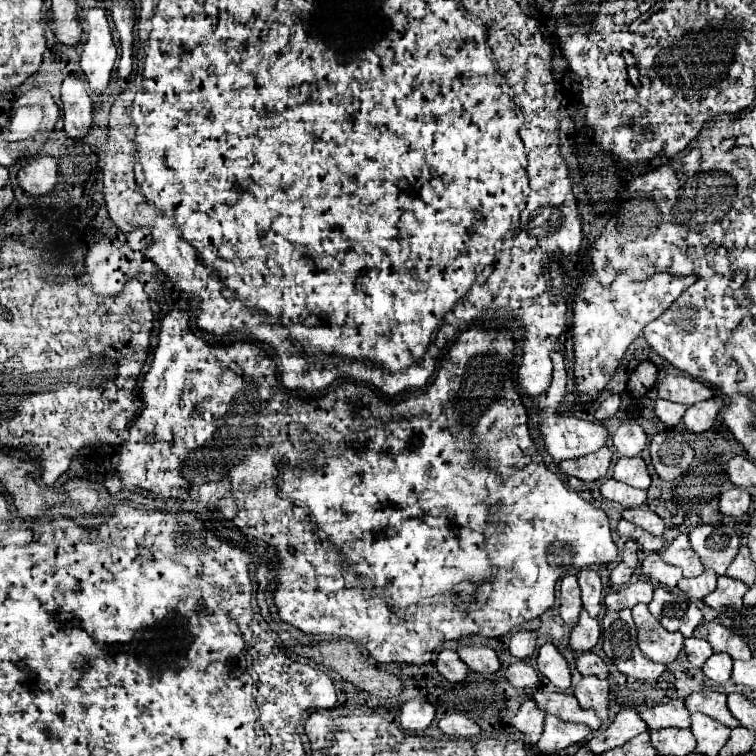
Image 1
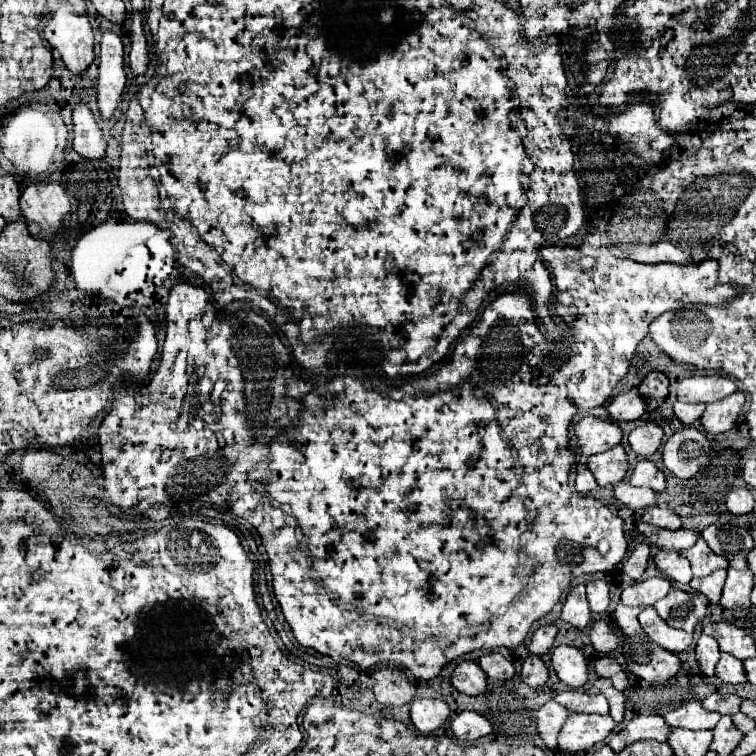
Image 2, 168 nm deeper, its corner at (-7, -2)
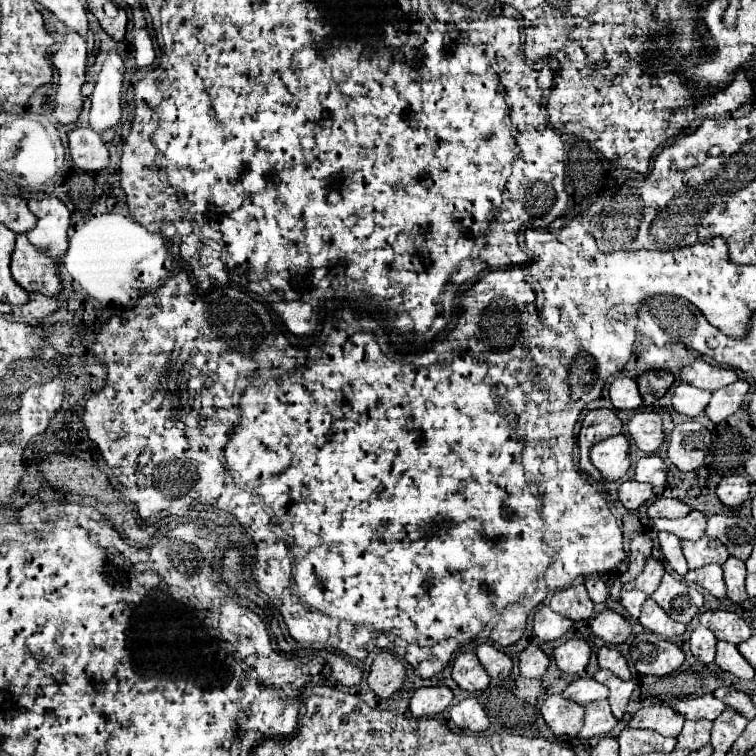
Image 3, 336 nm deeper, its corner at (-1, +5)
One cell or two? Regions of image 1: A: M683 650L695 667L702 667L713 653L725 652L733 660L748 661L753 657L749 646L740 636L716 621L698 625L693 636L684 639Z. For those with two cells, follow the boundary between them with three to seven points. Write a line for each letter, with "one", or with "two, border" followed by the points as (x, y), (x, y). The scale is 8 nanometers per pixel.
A: two, border (693, 635), (704, 639), (713, 652)

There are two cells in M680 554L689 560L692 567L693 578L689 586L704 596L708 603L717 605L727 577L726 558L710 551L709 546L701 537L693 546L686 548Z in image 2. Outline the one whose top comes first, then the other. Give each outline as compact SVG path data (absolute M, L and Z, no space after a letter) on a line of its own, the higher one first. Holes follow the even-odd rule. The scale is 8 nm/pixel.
M701 537L695 541L693 546L686 548L680 554L689 560L693 577L702 578L708 576L711 572L717 571L717 569L728 569L726 558L710 551L709 546Z
M717 569L702 578L693 577L689 586L707 599L708 603L717 605L721 599L722 588L727 577L727 569Z

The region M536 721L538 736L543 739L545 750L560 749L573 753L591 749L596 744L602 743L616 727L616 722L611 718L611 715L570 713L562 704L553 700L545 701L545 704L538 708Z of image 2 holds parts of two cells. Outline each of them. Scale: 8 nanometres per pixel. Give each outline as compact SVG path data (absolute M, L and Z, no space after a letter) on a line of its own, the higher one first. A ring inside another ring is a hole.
M545 701L536 713L538 736L543 739L545 750L558 750L558 735L569 713L562 704Z
M569 713L558 735L558 749L579 752L591 749L611 735L616 722L611 715Z

